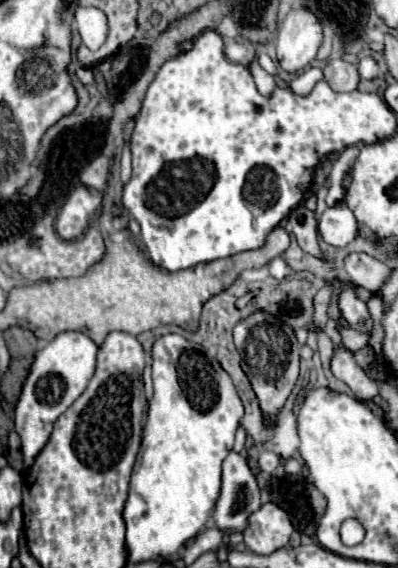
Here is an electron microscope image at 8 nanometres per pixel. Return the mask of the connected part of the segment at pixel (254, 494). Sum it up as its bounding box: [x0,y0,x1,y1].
[212,451,262,533]

